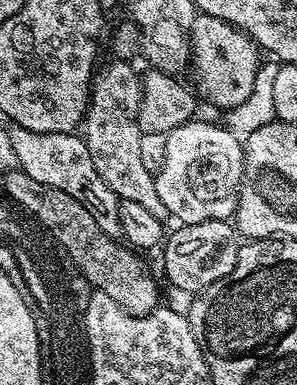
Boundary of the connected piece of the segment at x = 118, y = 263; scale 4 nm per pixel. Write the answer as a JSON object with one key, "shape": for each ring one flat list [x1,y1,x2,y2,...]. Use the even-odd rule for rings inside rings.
{"shape":[[34,181,34,185,37,185,36,191,40,193,40,207,29,209,27,214,34,217,41,228,52,232,86,281,95,290,107,293,126,315,148,315,156,310,161,302,160,291,155,281,148,276,143,261,139,259,141,256,132,247,102,233,92,214,81,203,74,201,70,193,62,193,62,189,50,189,50,185,42,185,38,181]]}

